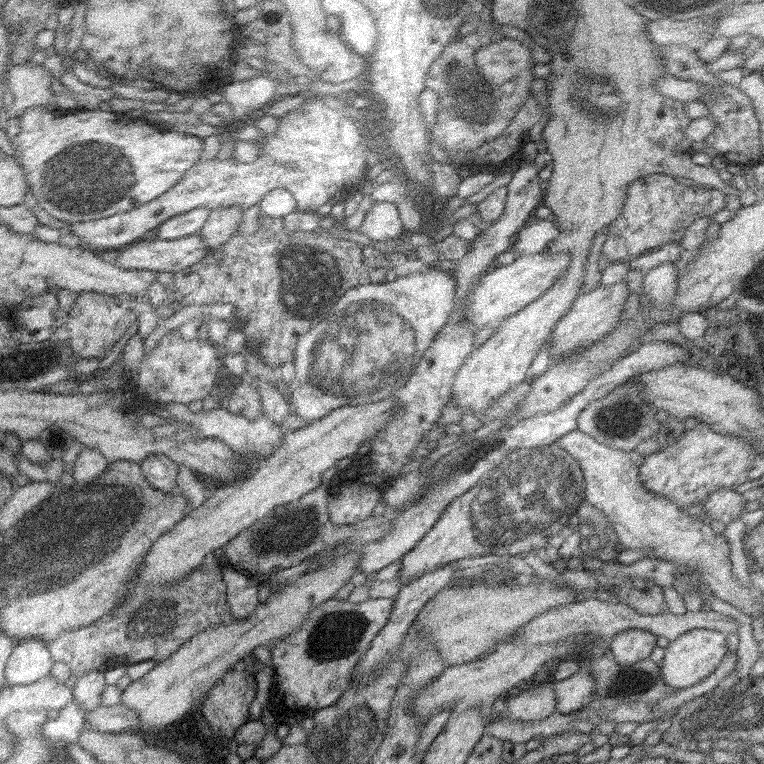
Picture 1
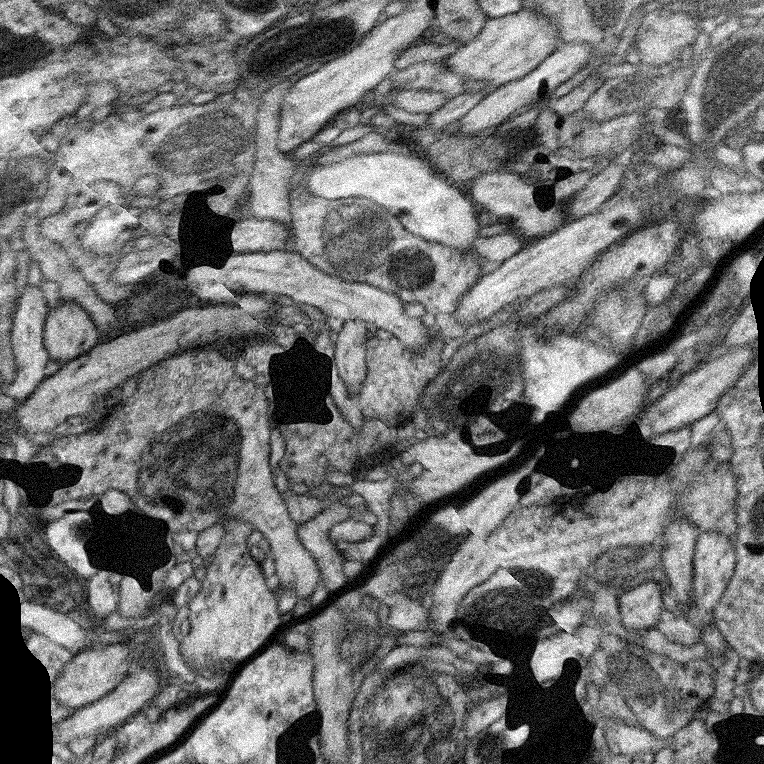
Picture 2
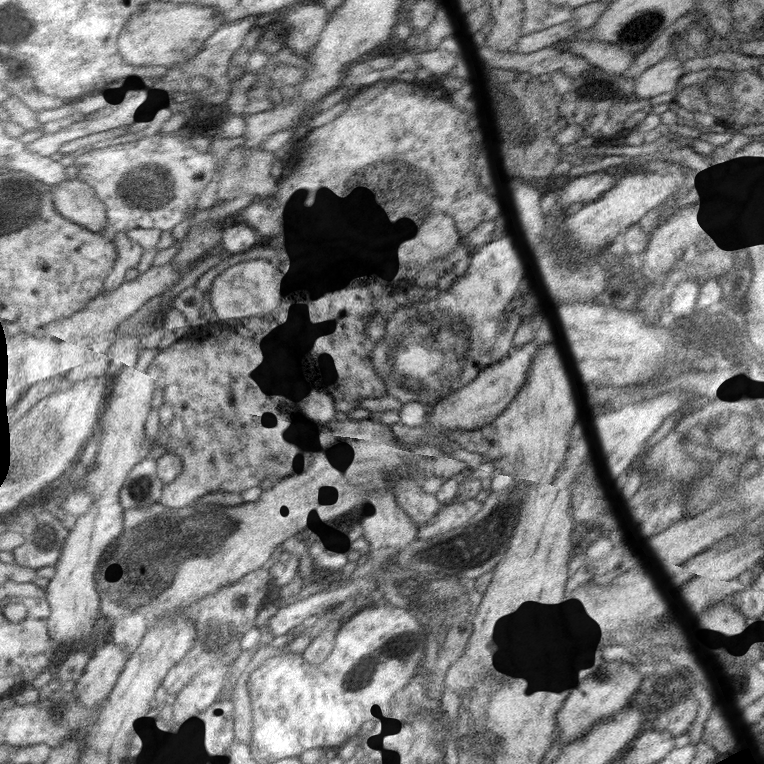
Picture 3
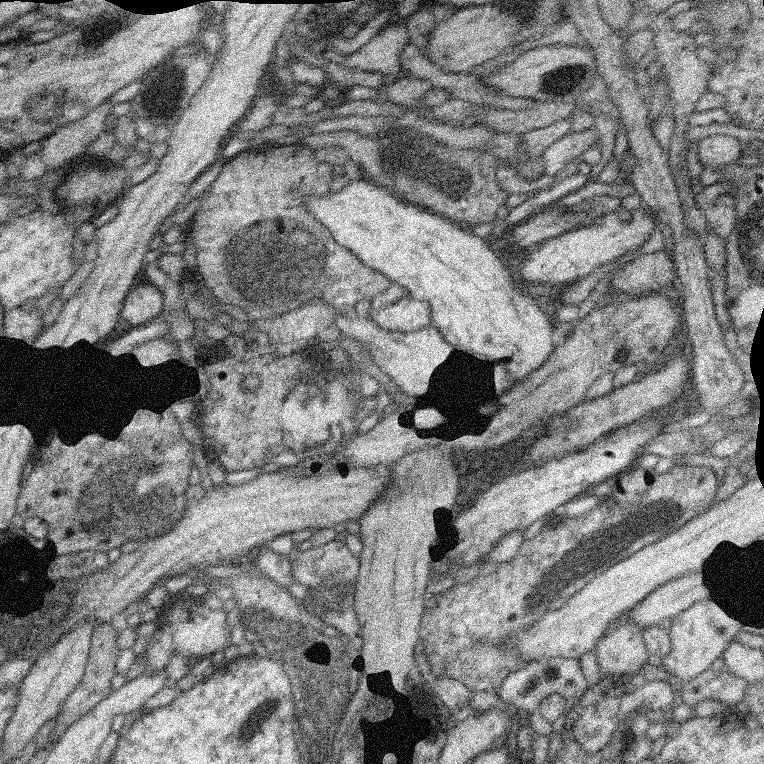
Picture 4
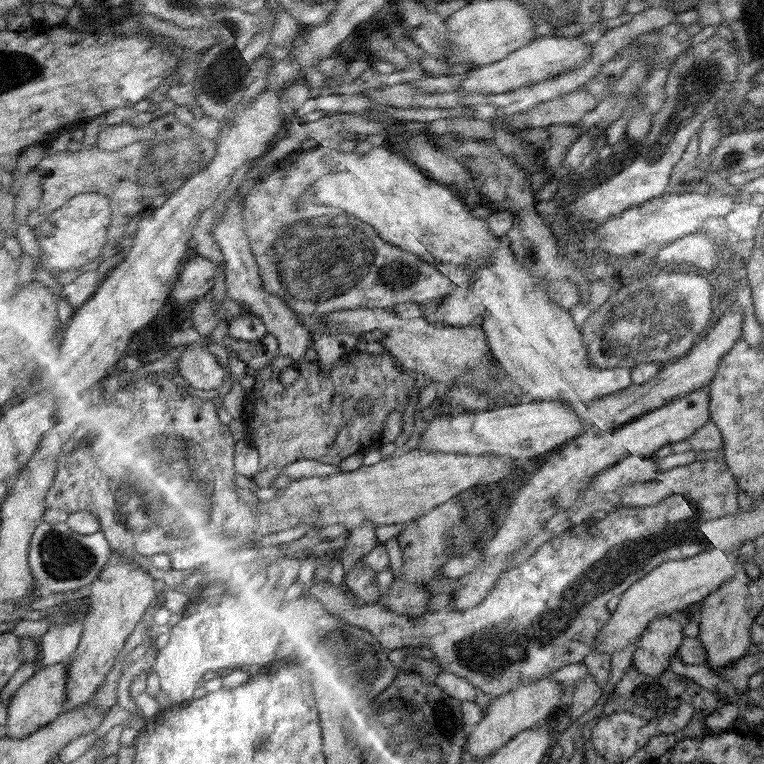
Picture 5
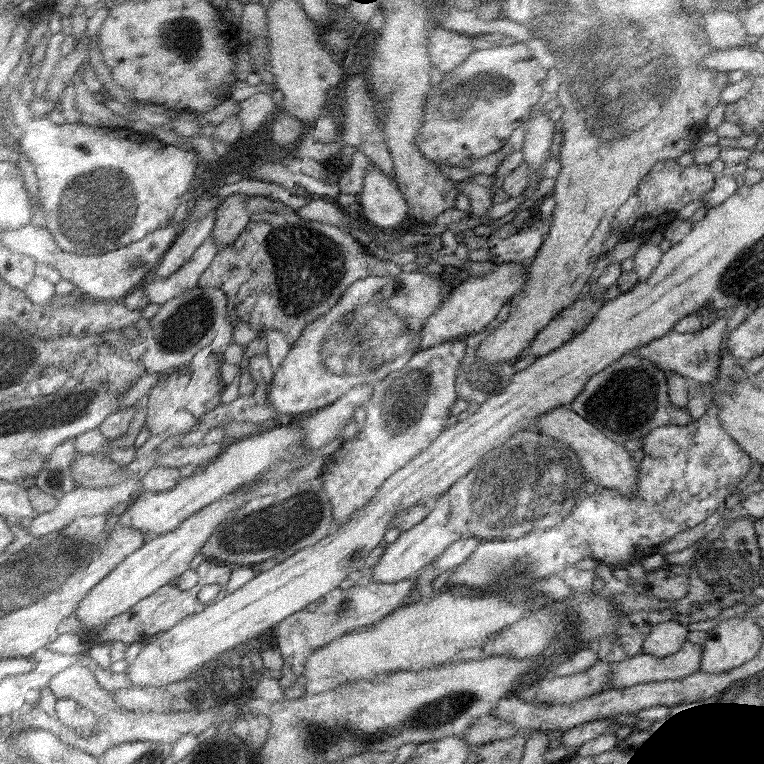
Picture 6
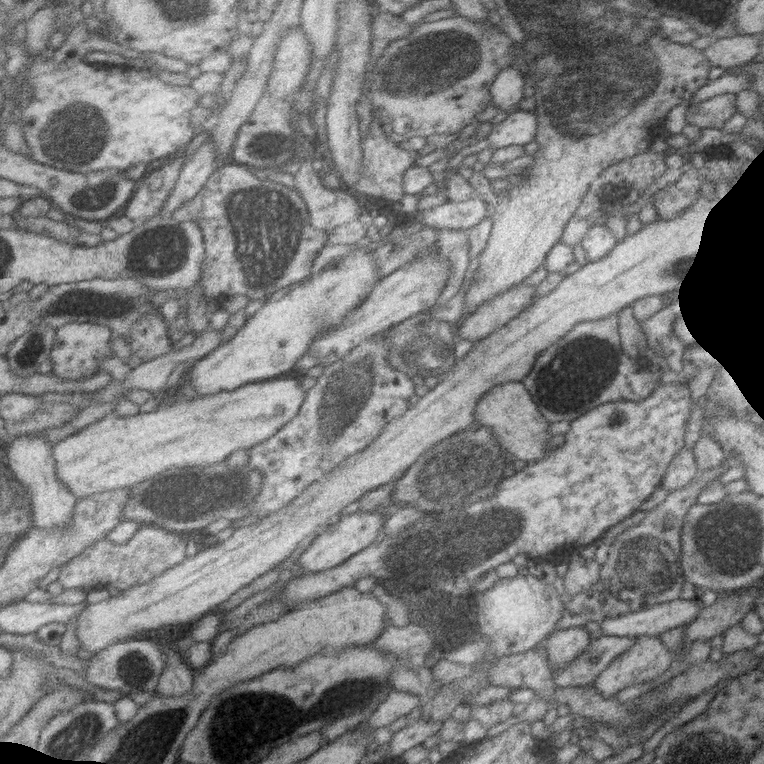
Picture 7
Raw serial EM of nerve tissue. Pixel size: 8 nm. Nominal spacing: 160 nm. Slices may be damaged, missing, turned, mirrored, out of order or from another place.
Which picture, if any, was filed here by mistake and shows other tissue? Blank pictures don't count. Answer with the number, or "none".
none

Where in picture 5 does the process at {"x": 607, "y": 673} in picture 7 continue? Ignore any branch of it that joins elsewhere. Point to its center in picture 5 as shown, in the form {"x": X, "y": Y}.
{"x": 725, "y": 619}

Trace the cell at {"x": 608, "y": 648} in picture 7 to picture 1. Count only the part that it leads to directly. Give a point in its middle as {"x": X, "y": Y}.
{"x": 574, "y": 694}

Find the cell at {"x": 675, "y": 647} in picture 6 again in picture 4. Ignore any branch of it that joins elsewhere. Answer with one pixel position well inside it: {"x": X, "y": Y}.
{"x": 621, "y": 653}

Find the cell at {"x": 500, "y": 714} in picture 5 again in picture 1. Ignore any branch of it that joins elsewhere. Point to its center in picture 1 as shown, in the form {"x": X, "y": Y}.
{"x": 448, "y": 753}

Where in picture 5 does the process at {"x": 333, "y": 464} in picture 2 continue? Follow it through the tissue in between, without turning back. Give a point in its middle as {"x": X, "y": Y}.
{"x": 317, "y": 419}

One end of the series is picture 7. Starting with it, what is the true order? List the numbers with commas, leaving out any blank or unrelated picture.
7, 6, 1, 3, 4, 5, 2

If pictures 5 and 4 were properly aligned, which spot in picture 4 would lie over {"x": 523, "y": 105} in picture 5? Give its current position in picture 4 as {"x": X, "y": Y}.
{"x": 492, "y": 121}

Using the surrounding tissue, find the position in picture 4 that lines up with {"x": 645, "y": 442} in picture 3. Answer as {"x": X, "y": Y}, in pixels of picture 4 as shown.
{"x": 567, "y": 497}

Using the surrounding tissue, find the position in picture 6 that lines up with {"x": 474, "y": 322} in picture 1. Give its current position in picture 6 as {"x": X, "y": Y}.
{"x": 483, "y": 311}

